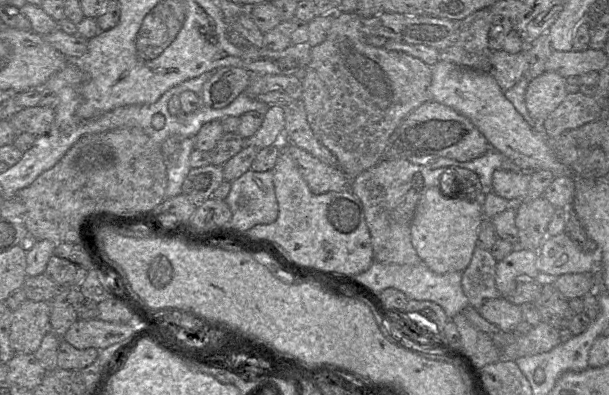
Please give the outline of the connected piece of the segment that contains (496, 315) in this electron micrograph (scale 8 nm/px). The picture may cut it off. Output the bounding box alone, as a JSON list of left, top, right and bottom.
[477,297,522,331]

